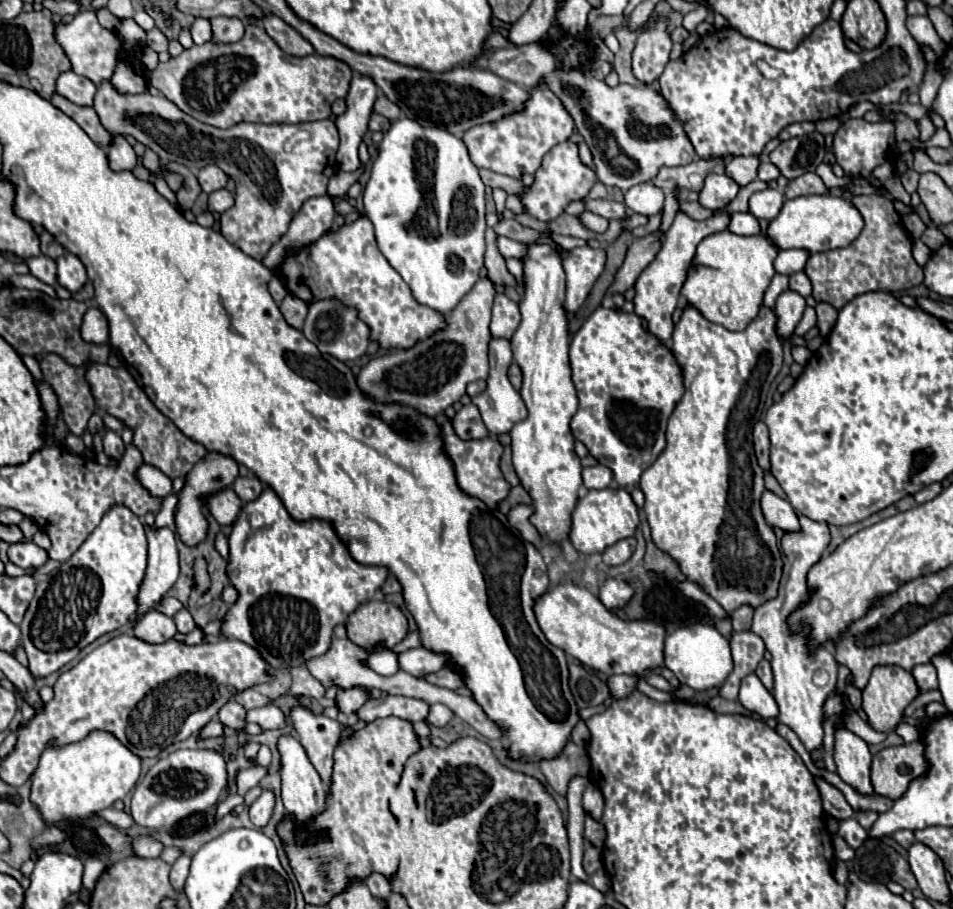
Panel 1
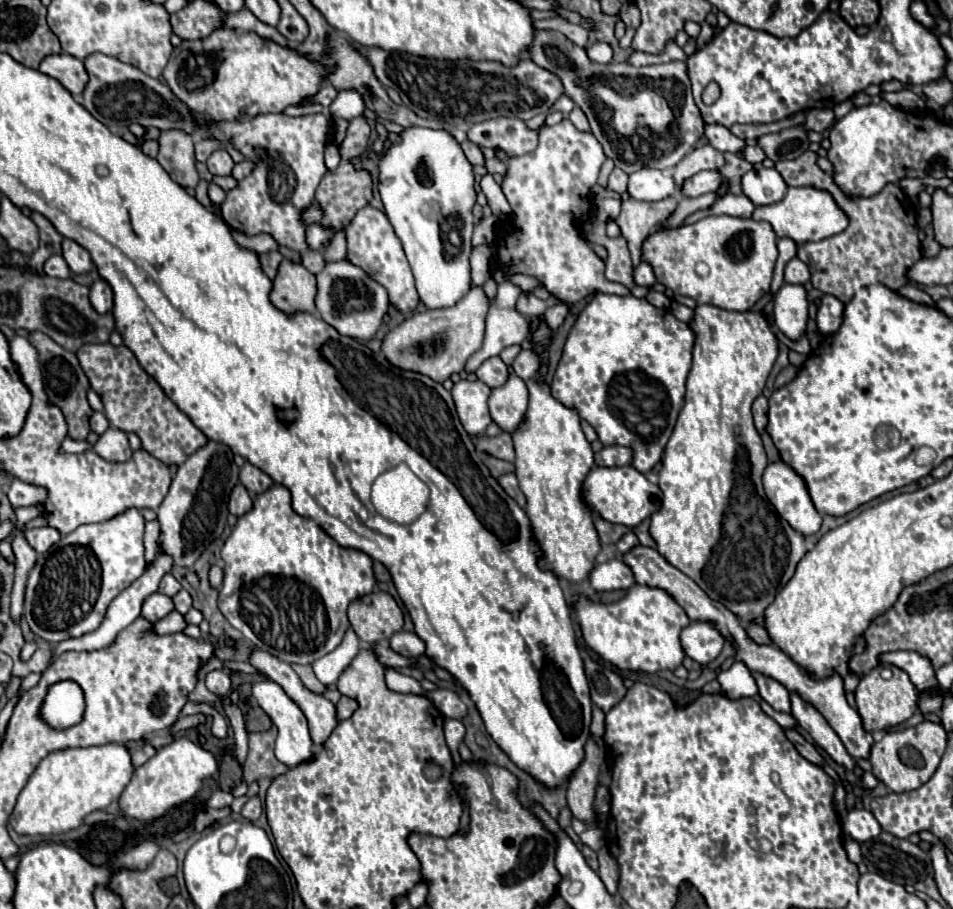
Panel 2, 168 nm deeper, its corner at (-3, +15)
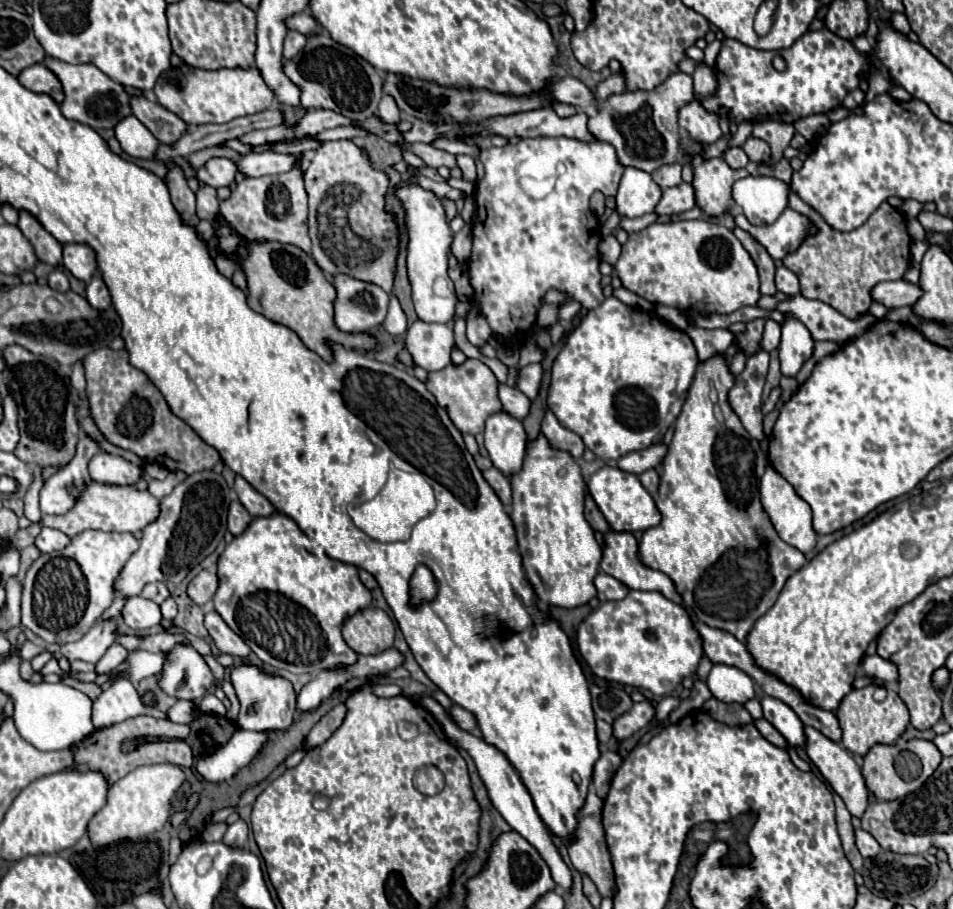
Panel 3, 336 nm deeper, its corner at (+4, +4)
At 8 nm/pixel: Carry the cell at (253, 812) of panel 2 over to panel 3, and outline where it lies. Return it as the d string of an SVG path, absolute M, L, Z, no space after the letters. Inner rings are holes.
M238 819L236 823L232 823L222 839L224 843L228 843L228 847L246 847L246 841L248 841L248 825Z

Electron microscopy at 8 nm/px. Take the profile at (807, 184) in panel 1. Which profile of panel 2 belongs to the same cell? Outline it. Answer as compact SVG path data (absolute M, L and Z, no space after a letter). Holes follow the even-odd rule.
M811 150L795 160L777 162L775 168L783 176L787 186L813 186L831 192L835 202L849 216L849 226L841 234L819 242L807 242L797 248L797 258L809 266L811 282L817 290L821 290L823 294L831 294L845 304L861 286L873 282L885 284L891 290L899 290L901 286L909 284L907 272L921 258L921 244L917 238L915 218L907 212L913 206L899 184L887 184L875 196L851 200L835 184L833 176L817 166L817 154ZM889 208L893 210L895 218L893 214L889 214Z

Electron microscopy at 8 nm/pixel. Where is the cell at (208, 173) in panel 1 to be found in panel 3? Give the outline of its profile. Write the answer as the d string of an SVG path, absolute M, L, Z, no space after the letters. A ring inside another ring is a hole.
M212 157L204 167L198 169L196 177L210 185L210 187L226 187L234 181L234 175L236 175L238 167L230 161L230 159L224 159L224 157Z

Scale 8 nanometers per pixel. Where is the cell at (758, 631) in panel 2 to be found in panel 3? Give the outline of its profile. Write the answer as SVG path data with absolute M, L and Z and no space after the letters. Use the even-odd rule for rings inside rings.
M722 355L698 365L682 413L676 419L676 431L668 447L668 455L662 463L664 473L660 477L660 491L656 497L662 521L644 531L638 543L638 555L646 567L662 571L672 579L682 597L682 605L688 607L700 623L728 631L744 643L756 619L774 605L788 577L794 575L806 559L796 547L780 539L768 513L760 507L760 477L764 475L768 459L760 449L760 443L746 433L728 405L728 391L732 385L734 377L730 375Z

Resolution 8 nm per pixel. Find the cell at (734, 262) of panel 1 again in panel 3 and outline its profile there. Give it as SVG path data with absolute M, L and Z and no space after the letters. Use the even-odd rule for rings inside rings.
M706 219L652 223L644 231L632 233L622 245L622 255L614 269L628 291L644 297L654 305L668 305L684 313L688 309L698 309L700 313L732 313L740 307L756 305L756 301L760 299L758 271L742 243L724 225L710 223Z

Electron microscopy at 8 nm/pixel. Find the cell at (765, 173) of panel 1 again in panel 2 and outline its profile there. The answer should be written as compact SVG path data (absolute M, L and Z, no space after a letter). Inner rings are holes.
M747 146L745 152L743 152L743 156L745 156L745 160L751 162L751 164L761 164L761 162L767 158L765 152L763 152L763 148L759 148L759 146Z

